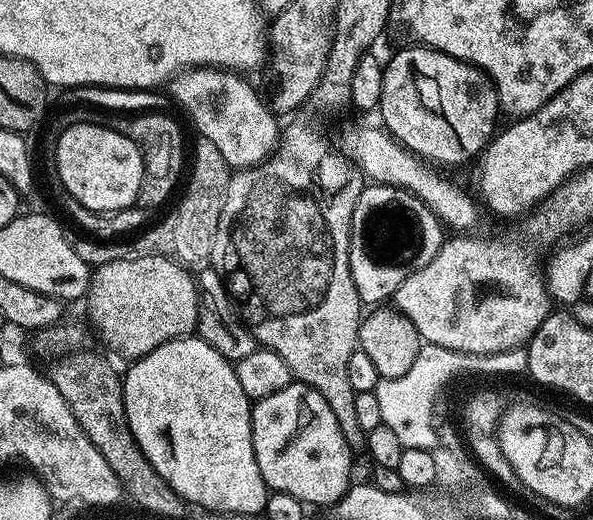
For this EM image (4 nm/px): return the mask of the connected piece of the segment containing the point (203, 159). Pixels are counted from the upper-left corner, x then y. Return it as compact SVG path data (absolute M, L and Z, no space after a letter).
M203 139L197 142L197 145L193 149L191 146L190 149L190 172L183 186L184 194L182 194L183 189L179 194L180 202L176 206L173 204L167 210L169 213L153 229L145 228L131 239L97 239L87 235L71 238L74 251L87 265L95 267L114 263L118 259L164 257L167 261L175 261L176 264L183 265L189 271L209 268L214 251L214 235L218 235L218 219L222 219L222 203L226 199L230 167L226 159L222 159L214 143Z

